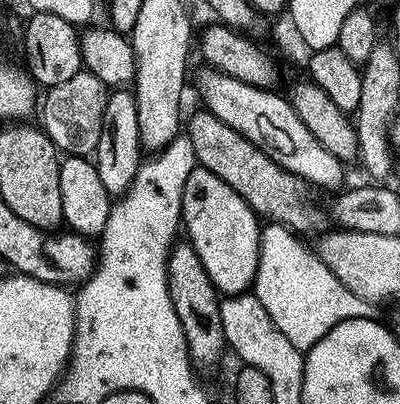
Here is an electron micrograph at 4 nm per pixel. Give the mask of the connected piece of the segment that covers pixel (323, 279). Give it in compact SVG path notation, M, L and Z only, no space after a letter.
M268 223L259 233L259 265L255 271L253 295L269 310L269 318L297 346L302 353L308 352L333 326L353 318L374 317L376 305L365 302L345 290L337 282L333 270L325 266L310 247L302 244L300 237L284 224Z

